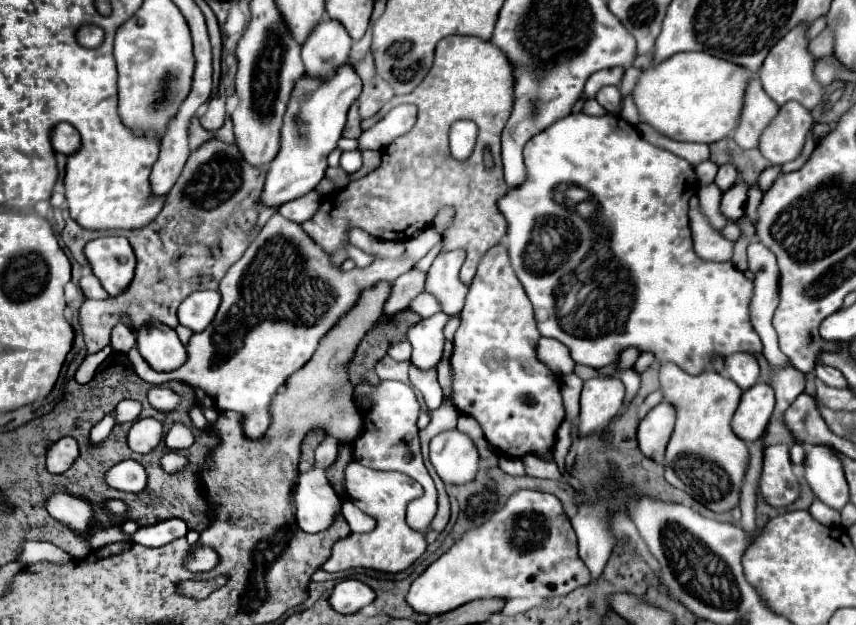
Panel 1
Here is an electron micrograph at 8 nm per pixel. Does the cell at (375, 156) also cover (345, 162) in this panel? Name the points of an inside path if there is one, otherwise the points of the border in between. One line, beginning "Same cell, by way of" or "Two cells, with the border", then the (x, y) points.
Two cells, with the border (351, 174), (356, 173), (362, 168), (362, 152)

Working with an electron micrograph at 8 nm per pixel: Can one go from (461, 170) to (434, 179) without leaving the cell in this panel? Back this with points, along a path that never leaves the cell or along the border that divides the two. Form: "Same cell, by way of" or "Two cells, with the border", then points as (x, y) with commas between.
Same cell, by way of (447, 176)

